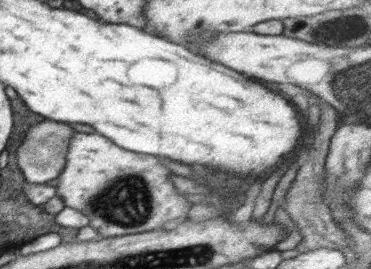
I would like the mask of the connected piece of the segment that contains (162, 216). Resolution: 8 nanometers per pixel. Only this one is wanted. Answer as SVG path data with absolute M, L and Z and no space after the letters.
M75 131L56 190L65 206L88 217L89 226L98 231L100 238L112 238L152 231L162 222L188 214L190 200L182 194L174 196L168 178L170 170L160 166L156 156L124 150L98 133Z

